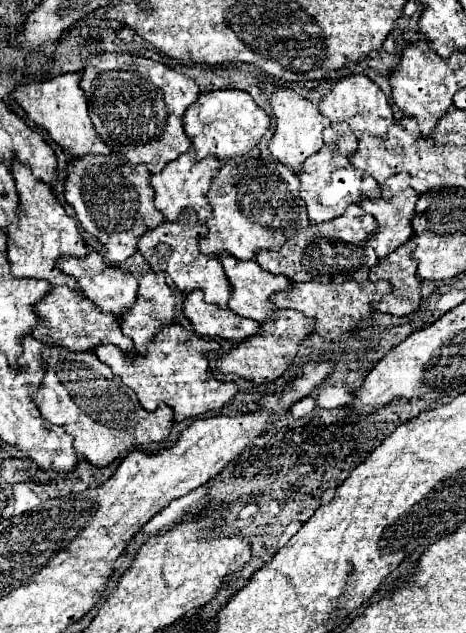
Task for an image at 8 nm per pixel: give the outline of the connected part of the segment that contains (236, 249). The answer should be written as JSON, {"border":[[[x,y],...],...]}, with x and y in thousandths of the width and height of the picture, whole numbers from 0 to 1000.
{"border":[[[584,246],[575,250],[528,250],[528,253],[494,253],[472,262],[468,278],[459,281],[446,319],[455,325],[455,344],[446,348],[446,370],[438,379],[429,379],[433,401],[472,404],[476,398],[511,408],[511,411],[549,411],[549,401],[558,395],[597,395],[622,373],[635,370],[639,360],[657,360],[665,354],[657,325],[644,313],[644,284],[639,278],[592,256]]]}

